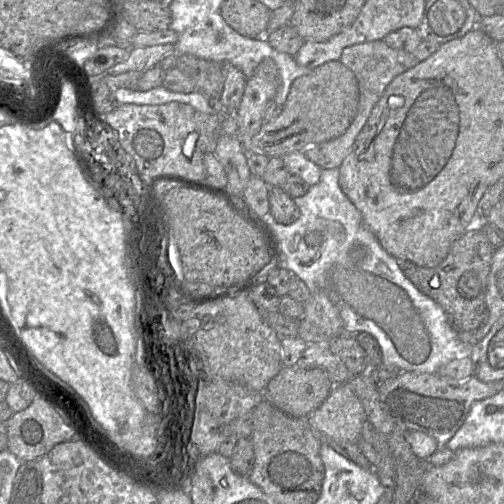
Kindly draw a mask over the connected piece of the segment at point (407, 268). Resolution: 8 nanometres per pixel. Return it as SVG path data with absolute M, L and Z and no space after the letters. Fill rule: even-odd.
M477 224L472 225L452 243L447 256L438 266L427 268L411 261L402 261L401 268L421 292L443 308L449 323L457 332L476 331L482 328L490 317L486 292L494 252L494 247L482 231L480 224ZM434 275L437 275L440 280L438 288L433 288L430 284Z

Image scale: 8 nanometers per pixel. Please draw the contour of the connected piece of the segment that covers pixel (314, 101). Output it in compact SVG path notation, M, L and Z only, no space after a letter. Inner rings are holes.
M330 61L328 63L325 63L317 68L312 69L308 74L303 75L296 80L291 85L289 94L287 96L286 102L282 108L281 113L279 116L277 116L275 119L271 121L264 121L262 126L260 127L259 131L251 138L243 139L243 145L245 147L245 157L246 157L246 149L252 150L255 153L262 153L266 155L267 157L283 157L287 154L291 154L294 152L303 152L305 149L310 147L314 144L319 144L328 140L331 140L332 138L339 138L341 135L343 135L350 125L352 124L357 111L358 111L358 103L359 103L359 88L358 88L358 82L354 75L354 73L346 67L344 64L342 64L339 61Z

